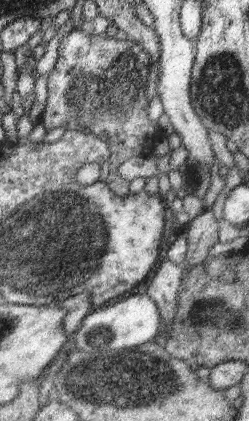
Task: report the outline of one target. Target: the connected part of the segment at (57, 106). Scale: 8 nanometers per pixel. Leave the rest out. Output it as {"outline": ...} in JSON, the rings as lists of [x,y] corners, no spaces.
{"outline":[[[80,28],[65,35],[58,50],[59,58],[53,70],[47,73],[48,93],[40,123],[47,131],[65,128],[66,131],[81,131],[85,134],[89,132],[106,142],[110,150],[107,160],[110,164],[107,184],[110,184],[113,192],[123,197],[129,194],[129,184],[118,175],[119,165],[134,156],[148,156],[154,151],[154,144],[167,136],[159,123],[151,120],[152,98],[147,96],[147,83],[150,82],[151,68],[156,66],[153,62],[154,58],[150,57],[137,42],[129,38],[124,40],[109,38],[105,32],[93,36],[85,34]]]}

